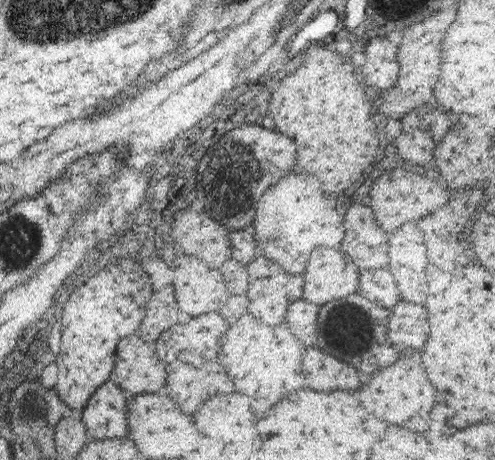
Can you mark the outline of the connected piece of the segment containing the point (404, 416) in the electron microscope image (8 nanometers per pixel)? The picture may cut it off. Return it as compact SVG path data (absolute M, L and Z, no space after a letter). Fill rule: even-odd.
M403 349L399 355L399 361L393 367L385 367L385 369L377 371L373 375L373 379L359 389L359 397L363 401L367 399L367 409L371 413L375 413L377 417L383 417L391 423L401 423L419 433L423 431L429 435L429 431L431 431L431 435L429 435L431 441L435 437L439 437L439 425L449 425L447 421L453 415L451 411L447 411L447 403L441 403L441 393L429 381L427 373L425 373L423 357L419 357L419 353L415 349ZM385 393L387 393L387 397L385 397ZM385 403L387 403L387 407L381 407Z

